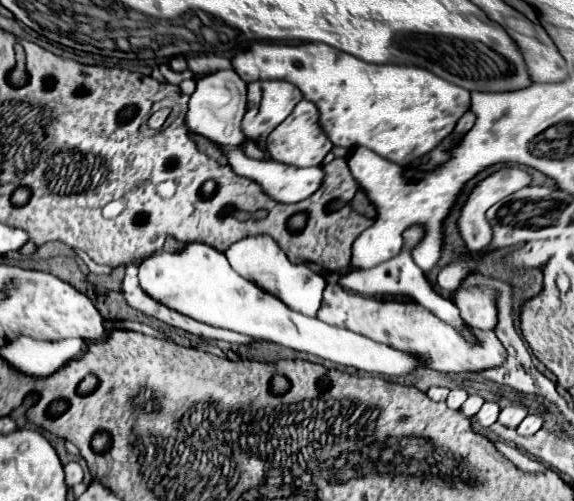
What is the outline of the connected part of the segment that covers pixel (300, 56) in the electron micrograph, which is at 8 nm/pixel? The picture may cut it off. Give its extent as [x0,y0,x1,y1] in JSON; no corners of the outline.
[232,42,470,166]

